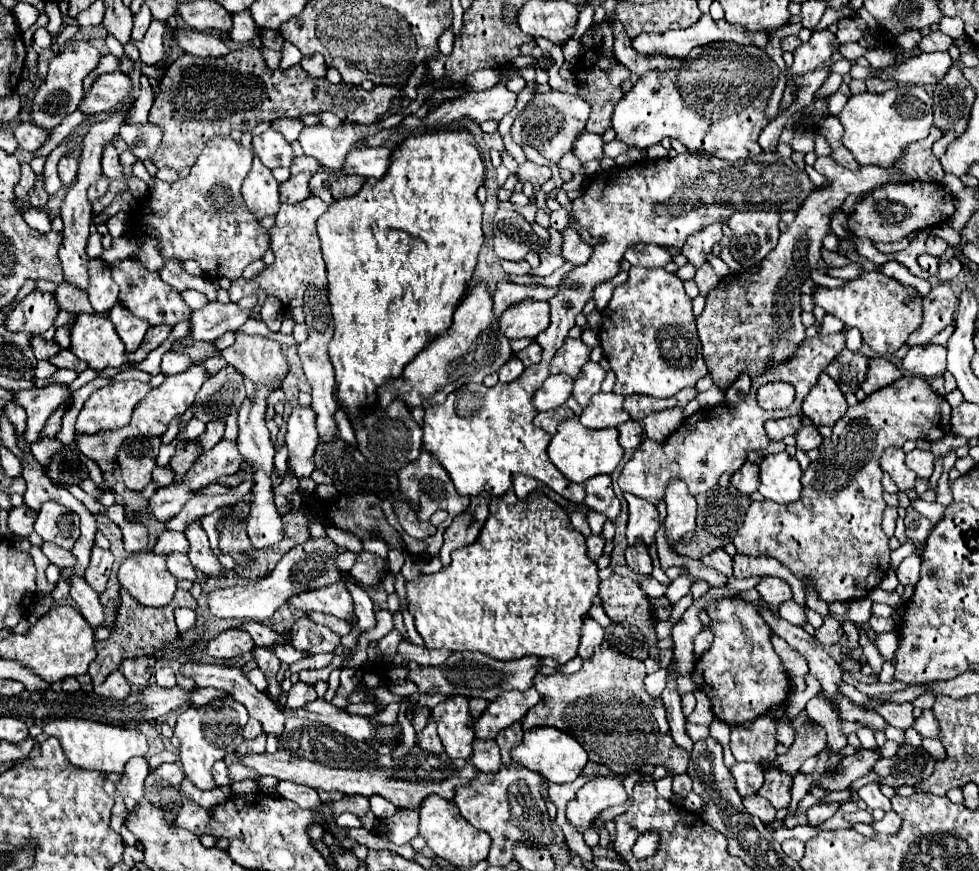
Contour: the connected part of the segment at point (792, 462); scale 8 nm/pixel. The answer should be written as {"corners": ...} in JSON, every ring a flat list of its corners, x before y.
{"corners":[[786,452,766,454,760,464,760,488,758,492,778,504,794,504,800,498,802,470,794,456]]}

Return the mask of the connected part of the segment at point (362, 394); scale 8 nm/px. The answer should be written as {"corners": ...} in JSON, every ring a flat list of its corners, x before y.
{"corners":[[462,128,462,130,434,130,434,132,426,132,422,136,410,136,404,142,400,142,396,146,396,150,392,150,392,154,390,154,390,166,388,166,384,178,366,180,356,196,336,200,334,204,328,206,324,216,318,218,318,238,320,238,320,246,322,246,322,256,324,256,324,262,326,262,326,272,328,272,328,302,330,302,330,312,332,312,332,318,334,318,334,336,330,340,328,354,330,354,334,372,336,372,336,396,338,396,340,404,344,406,344,410,346,410,352,426,354,426,356,440,358,440,358,450,366,456,368,462,378,464,386,470,396,472,404,464,410,464,420,456,422,430,412,420,408,406,402,406,400,402,388,406,384,412,372,412,372,414,364,414,360,408,374,404,376,402,376,388,380,384,386,384,390,378,400,378,404,366,422,348,426,348,426,344,432,342,440,332,446,332,450,328,452,314,454,314,456,306,460,304,462,296,466,294,468,282,470,282,472,272,476,268,478,252,480,252,482,242,484,242,482,204,476,198,476,190,482,186,482,182,484,182,484,160,482,160,482,154,478,150,478,144,476,144,474,136,466,128]]}

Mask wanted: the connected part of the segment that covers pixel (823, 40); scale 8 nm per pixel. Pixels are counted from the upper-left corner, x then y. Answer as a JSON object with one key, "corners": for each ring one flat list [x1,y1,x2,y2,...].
{"corners":[[814,32,812,38,794,50,794,64,788,68,792,76,802,76,806,72,816,70,820,64,828,62,838,50,838,40,832,32]]}

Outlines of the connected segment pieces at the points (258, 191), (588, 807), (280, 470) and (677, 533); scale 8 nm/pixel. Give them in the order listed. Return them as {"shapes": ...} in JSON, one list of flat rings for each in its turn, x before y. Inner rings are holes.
{"shapes":[[[254,158,252,170,248,172,244,184,242,184,242,198,250,210,252,216,258,220,266,216,274,216,280,208,280,192,278,192,278,182,272,176,260,160]],[[596,776,578,790,574,800,570,800,566,818,572,826,584,830,602,810,624,804,626,800,628,794,616,776]],[[283,443,281,449,275,454,274,465,277,470,277,477,282,477,287,471,288,450]],[[674,478,668,482,664,500,668,506,668,518,666,518,666,534,668,542,674,544,682,538,688,538,696,528,696,500,688,492,688,486,684,480]]]}

